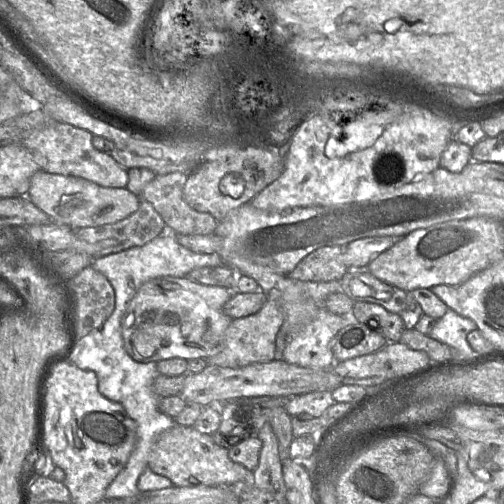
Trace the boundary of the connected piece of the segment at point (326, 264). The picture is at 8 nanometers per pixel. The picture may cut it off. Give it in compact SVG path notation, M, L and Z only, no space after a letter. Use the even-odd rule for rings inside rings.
M342 246L318 248L304 257L287 276L300 281L340 281L349 270L343 253Z

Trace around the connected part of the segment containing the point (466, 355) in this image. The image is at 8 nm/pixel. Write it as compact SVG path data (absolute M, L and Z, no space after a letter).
M449 308L429 333L431 338L452 348L452 359L440 362L451 365L473 365L481 360L484 355L477 354L467 341L467 335L476 329L477 324L473 320Z

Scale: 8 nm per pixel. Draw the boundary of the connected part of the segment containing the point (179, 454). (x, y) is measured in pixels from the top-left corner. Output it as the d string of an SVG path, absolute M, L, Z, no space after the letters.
M178 424L156 437L149 451L147 464L153 473L168 478L175 487L245 486L251 483L252 477L252 472L230 460L228 449L217 445L211 435Z

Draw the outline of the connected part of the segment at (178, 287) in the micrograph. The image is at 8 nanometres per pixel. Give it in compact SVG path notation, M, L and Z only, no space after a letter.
M158 277L144 283L130 301L122 319L127 354L141 363L170 358L208 359L222 351L231 319L223 312L233 290L208 286L187 277Z

